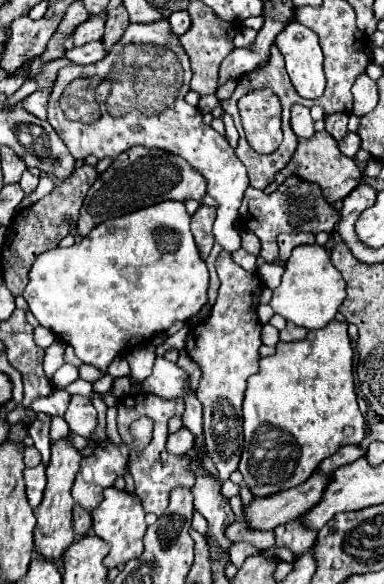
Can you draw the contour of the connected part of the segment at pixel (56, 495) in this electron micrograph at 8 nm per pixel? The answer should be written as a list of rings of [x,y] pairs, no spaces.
[[[66,439],[52,443],[52,457],[46,467],[48,485],[44,489],[44,497],[42,497],[40,505],[34,509],[34,515],[38,519],[36,529],[34,529],[34,541],[36,541],[34,547],[40,557],[44,557],[52,563],[58,563],[62,559],[62,553],[66,551],[66,547],[70,547],[74,543],[74,531],[72,531],[74,499],[70,495],[70,489],[72,489],[74,477],[80,469],[80,461],[82,461],[82,455],[70,443],[66,443]]]

